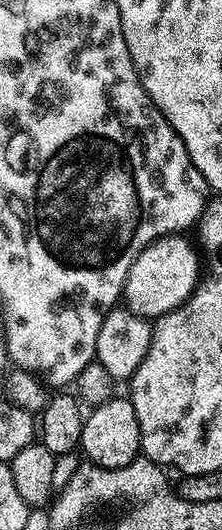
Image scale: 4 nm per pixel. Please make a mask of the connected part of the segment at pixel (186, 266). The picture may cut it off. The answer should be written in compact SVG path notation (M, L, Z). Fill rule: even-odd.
M183 234L162 236L154 240L129 266L129 274L123 283L122 303L133 314L144 318L158 318L166 312L180 308L195 291L201 275L201 256Z

